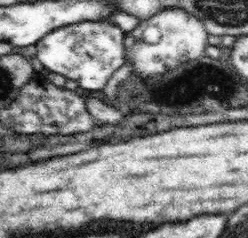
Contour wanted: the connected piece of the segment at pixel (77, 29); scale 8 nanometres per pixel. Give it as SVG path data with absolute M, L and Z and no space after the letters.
M104 20L64 25L46 33L35 42L35 57L46 70L60 74L66 79L76 80L80 88L102 90L106 82L112 78L112 74L125 62L125 34L122 29Z

